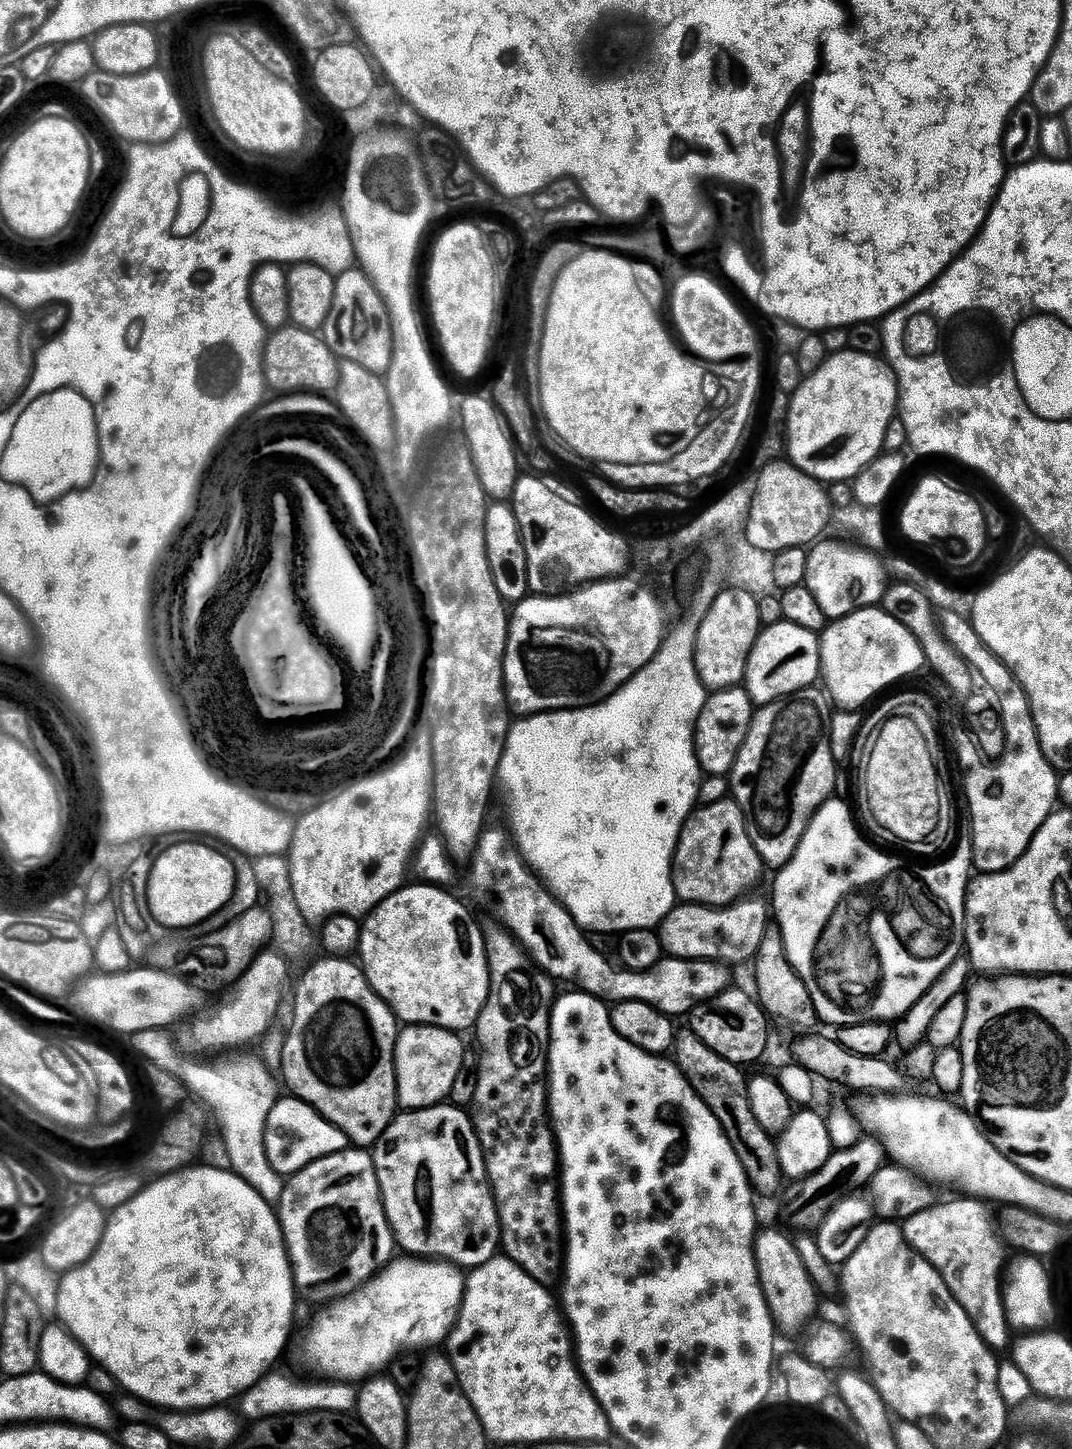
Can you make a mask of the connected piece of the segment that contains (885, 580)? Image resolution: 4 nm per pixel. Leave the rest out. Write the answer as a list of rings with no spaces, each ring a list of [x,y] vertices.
[[[825,539],[817,543],[815,547],[807,553],[807,579],[806,587],[812,592],[817,605],[824,611],[825,617],[829,621],[840,620],[843,616],[854,614],[863,608],[875,608],[883,601],[890,587],[890,576],[886,571],[886,564],[879,560],[877,553],[872,550],[865,550],[863,547],[851,548],[848,544],[835,544],[834,541]]]

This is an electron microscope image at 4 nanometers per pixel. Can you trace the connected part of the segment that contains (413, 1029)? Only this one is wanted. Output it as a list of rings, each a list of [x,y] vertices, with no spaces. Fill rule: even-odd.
[[[425,1024],[401,1027],[396,1043],[396,1095],[405,1109],[432,1108],[449,1099],[464,1068],[464,1044],[459,1035]]]

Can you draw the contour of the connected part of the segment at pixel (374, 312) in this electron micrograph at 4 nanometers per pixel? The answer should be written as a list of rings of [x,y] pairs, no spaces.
[[[349,270],[336,276],[334,306],[330,306],[330,318],[326,318],[322,335],[326,346],[341,361],[366,366],[366,370],[379,376],[387,373],[392,361],[392,319],[374,282],[363,270]]]

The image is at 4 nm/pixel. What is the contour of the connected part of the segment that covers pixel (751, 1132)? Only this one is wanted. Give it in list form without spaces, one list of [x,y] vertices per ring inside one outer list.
[[[690,1030],[677,1035],[674,1062],[702,1102],[710,1106],[714,1118],[718,1118],[726,1138],[730,1138],[730,1146],[734,1146],[734,1154],[738,1154],[738,1162],[742,1162],[742,1170],[746,1170],[753,1193],[757,1197],[776,1196],[785,1187],[786,1177],[778,1162],[776,1140],[758,1126],[758,1118],[754,1118],[754,1110],[750,1110],[746,1076],[740,1073],[743,1072],[741,1065],[726,1062],[726,1058],[714,1054],[714,1050],[710,1050],[710,1046],[702,1043]]]

